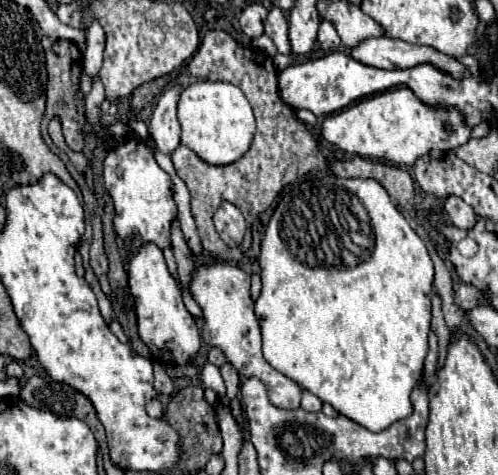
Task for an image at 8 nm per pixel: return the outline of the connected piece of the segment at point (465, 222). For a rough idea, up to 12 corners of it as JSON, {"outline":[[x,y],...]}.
{"outline":[[447,197],[445,211],[459,229],[471,229],[475,211],[459,197]]}

